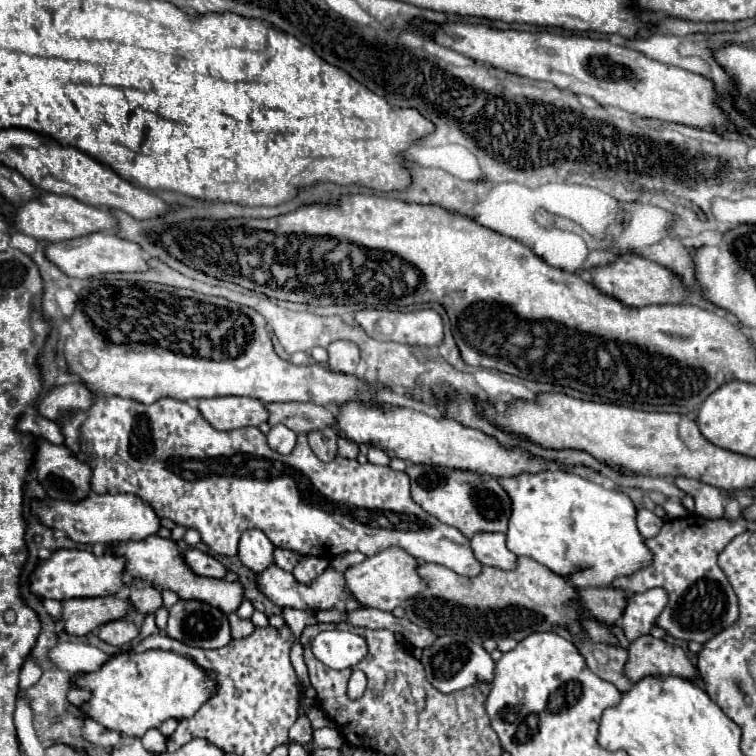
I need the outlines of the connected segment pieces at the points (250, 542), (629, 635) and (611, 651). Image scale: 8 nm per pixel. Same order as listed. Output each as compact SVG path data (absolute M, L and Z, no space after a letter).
M248 529L240 537L238 559L254 573L264 571L274 561L274 545L258 529Z
M660 587L648 589L644 593L630 593L620 619L626 639L634 641L640 635L648 635L648 631L654 627L654 619L662 613L666 603L668 595Z
M588 637L582 643L576 643L576 649L584 657L590 671L594 671L604 681L614 683L620 691L628 691L632 683L624 675L626 649L612 643L594 643Z

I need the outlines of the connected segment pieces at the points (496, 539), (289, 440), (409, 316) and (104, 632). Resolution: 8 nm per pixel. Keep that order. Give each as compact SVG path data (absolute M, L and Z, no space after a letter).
M476 533L470 539L470 549L482 565L498 569L516 567L516 555L506 547L504 533Z
M274 425L266 435L266 439L268 439L268 445L282 455L288 455L296 445L296 433L284 425Z
M362 309L354 313L358 325L378 341L396 341L406 345L440 345L444 339L442 317L434 309L420 311L382 311Z
M116 619L116 621L110 621L110 623L104 623L102 627L98 627L96 635L110 643L110 645L126 645L130 643L136 635L138 635L138 629L132 621L126 621L126 619Z

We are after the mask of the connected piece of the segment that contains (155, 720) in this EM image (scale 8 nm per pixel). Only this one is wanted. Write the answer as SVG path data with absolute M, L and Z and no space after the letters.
M172 651L116 653L98 671L84 673L74 683L92 697L82 703L80 713L106 729L128 737L142 737L148 729L160 727L166 719L192 717L216 691L216 675L202 671L190 659Z

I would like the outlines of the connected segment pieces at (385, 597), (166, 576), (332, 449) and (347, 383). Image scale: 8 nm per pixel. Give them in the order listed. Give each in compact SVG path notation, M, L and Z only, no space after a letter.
M390 547L378 555L366 557L366 561L360 565L348 567L342 573L344 587L346 587L348 595L352 599L356 599L360 605L372 607L372 609L382 609L382 611L392 611L394 607L402 605L406 599L410 599L416 593L420 593L422 589L426 589L426 583L416 573L416 565L418 565L418 561L412 555L408 555L406 551L402 551L398 547Z
M148 535L146 539L142 541L122 541L118 545L112 545L108 547L110 553L114 555L120 555L126 559L126 571L134 577L134 579L146 579L146 581L152 581L152 585L158 589L158 591L174 591L178 593L180 599L188 601L188 599L198 599L198 601L204 601L204 603L210 603L212 607L218 607L222 609L224 613L232 613L238 609L238 605L242 603L244 599L244 591L242 591L242 585L238 581L222 581L222 579L210 579L210 577L200 577L200 575L194 575L188 565L184 563L182 559L182 553L178 549L178 545L170 539L162 539L158 535Z
M326 427L324 433L320 431L312 431L308 433L308 443L312 447L312 451L316 453L316 457L324 463L332 461L336 455L338 455L338 447L336 447L336 431L332 427Z
M92 279L80 293L78 303L68 319L74 333L64 341L66 371L80 377L92 393L118 395L150 405L162 397L180 401L204 397L254 397L262 403L282 401L310 401L334 409L350 399L366 399L374 403L374 393L366 391L370 385L364 379L334 373L324 365L294 365L276 355L270 331L264 317L244 305L230 303L222 297L208 297L190 289L174 289L160 283L122 281L122 279Z

